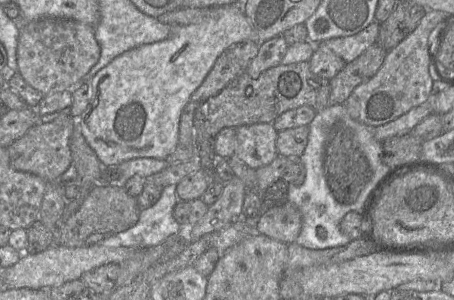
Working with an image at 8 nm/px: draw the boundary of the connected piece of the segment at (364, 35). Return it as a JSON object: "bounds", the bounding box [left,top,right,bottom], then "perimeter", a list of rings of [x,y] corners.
{"bounds":[315,22,380,63],"perimeter":[[[373,22],[354,35],[324,40],[315,44],[316,48],[327,48],[341,57],[345,63],[349,63],[377,43],[380,31],[379,24]]]}

